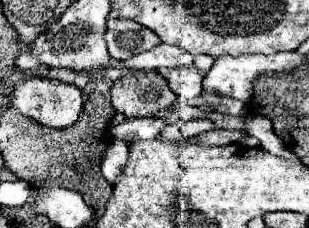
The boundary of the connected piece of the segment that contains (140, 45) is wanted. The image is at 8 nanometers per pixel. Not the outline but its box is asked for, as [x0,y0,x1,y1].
[106,18,160,62]

